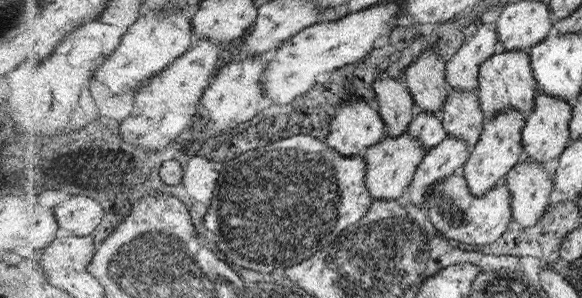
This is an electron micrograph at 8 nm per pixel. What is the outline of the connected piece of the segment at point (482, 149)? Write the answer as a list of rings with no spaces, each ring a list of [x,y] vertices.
[[[508,110],[487,119],[481,140],[470,150],[469,158],[463,167],[468,187],[476,196],[493,190],[523,158],[521,130],[525,124],[522,115],[518,110]]]

